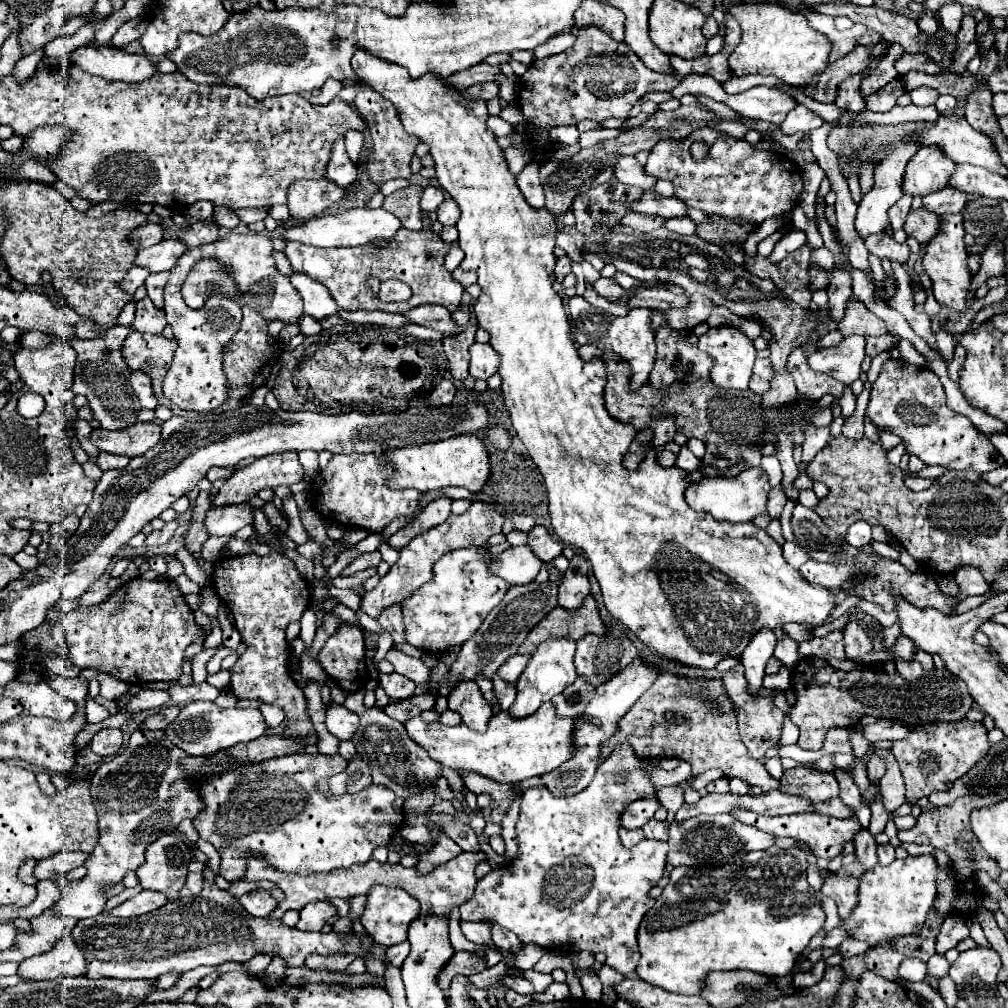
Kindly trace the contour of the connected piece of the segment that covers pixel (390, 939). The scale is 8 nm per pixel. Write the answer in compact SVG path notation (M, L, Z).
M372 887L360 923L366 933L384 947L406 941L408 925L420 915L420 903L404 889Z

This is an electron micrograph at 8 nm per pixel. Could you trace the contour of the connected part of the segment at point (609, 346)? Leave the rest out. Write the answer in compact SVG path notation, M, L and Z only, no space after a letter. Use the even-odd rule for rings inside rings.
M576 295L568 301L568 311L570 311L570 325L572 325L576 345L596 345L602 351L616 353L630 367L630 387L638 391L642 385L646 385L654 365L654 357L656 357L654 331L650 325L650 315L652 315L650 309L644 309L644 307L632 309L626 317L616 317L616 319L600 317L598 309L586 303L584 297Z

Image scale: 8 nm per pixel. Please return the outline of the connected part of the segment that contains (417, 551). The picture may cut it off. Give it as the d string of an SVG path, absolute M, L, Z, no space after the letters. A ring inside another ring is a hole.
M474 501L464 515L450 515L444 523L432 527L430 531L416 535L408 545L404 545L400 549L398 561L380 579L380 583L372 591L366 591L360 597L360 611L370 615L372 619L378 619L384 609L388 609L392 605L402 605L418 587L432 581L432 577L434 577L432 567L444 553L448 553L452 549L460 549L460 547L484 547L486 541L494 533L502 531L502 523L504 523L504 517L496 511L494 505Z

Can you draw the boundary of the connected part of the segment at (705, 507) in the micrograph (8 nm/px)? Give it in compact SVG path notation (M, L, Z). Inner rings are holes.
M752 467L736 477L704 477L698 483L690 483L688 489L684 491L684 499L688 505L694 505L696 511L706 511L718 521L730 521L730 523L748 523L756 515L766 511L766 501L768 501L768 475L764 473L762 467Z

